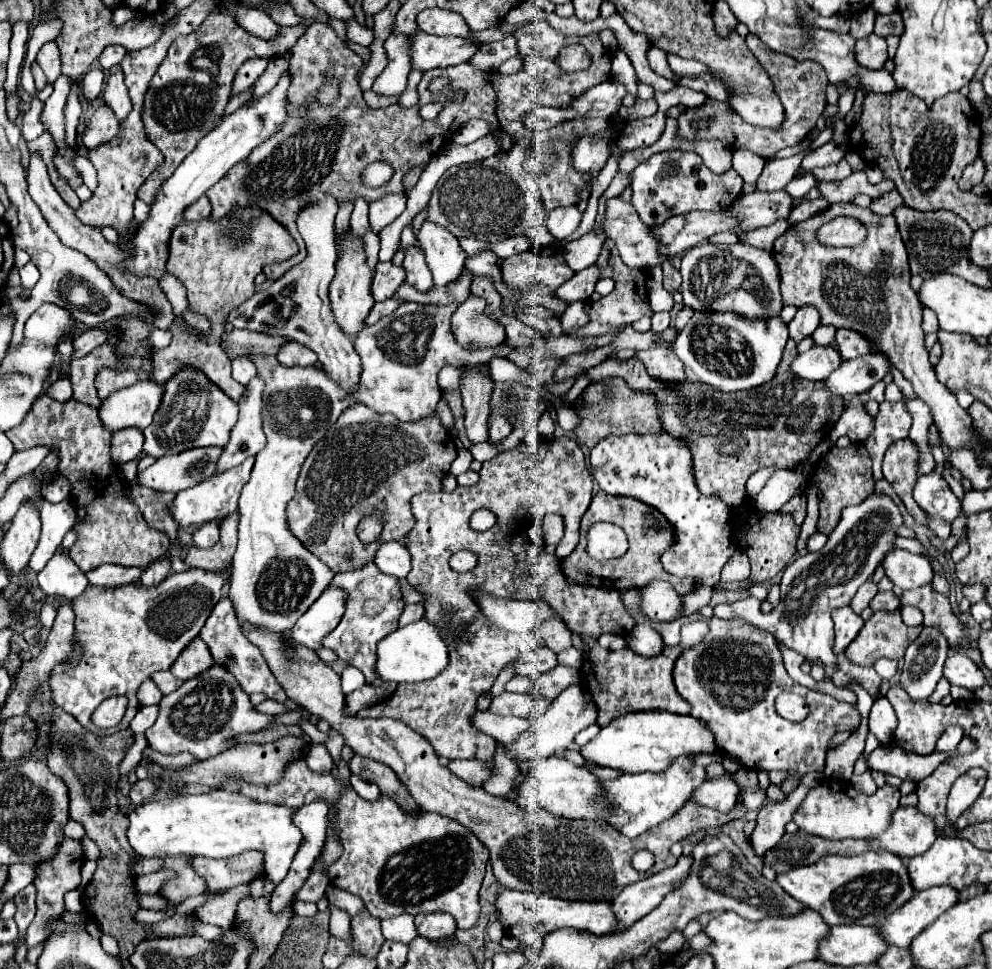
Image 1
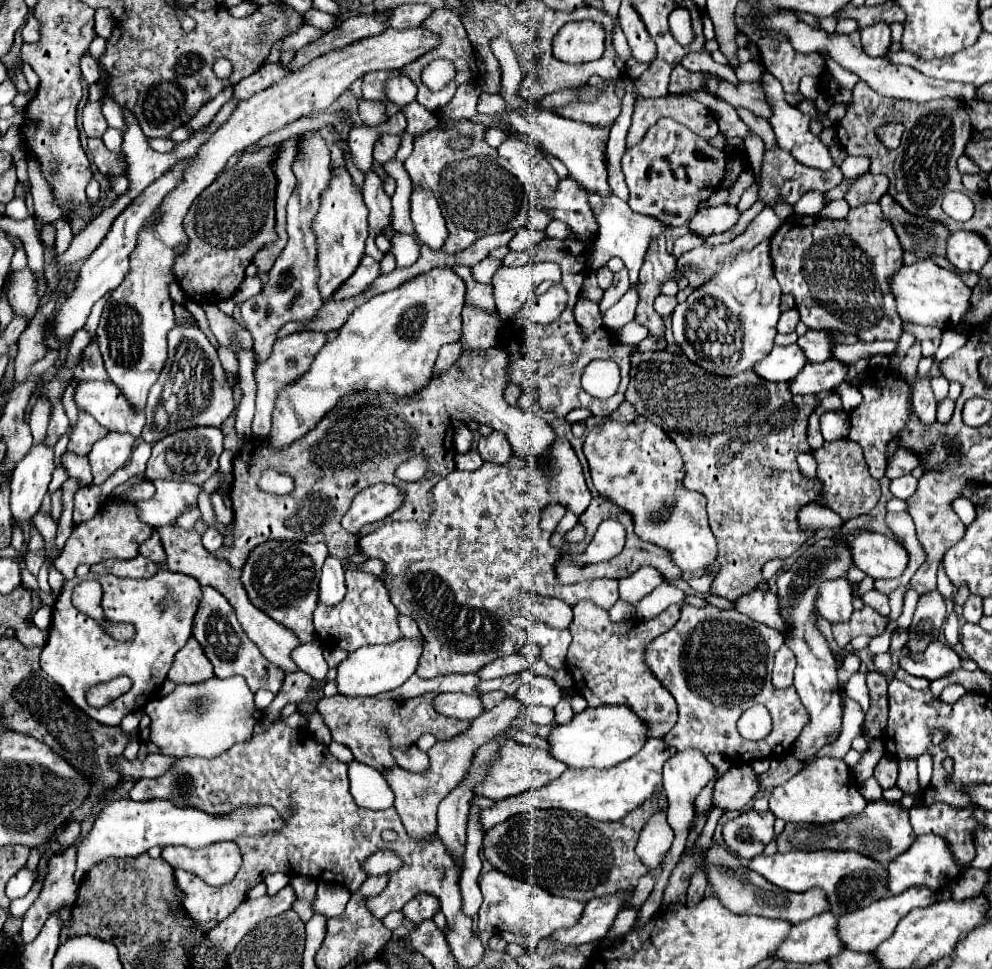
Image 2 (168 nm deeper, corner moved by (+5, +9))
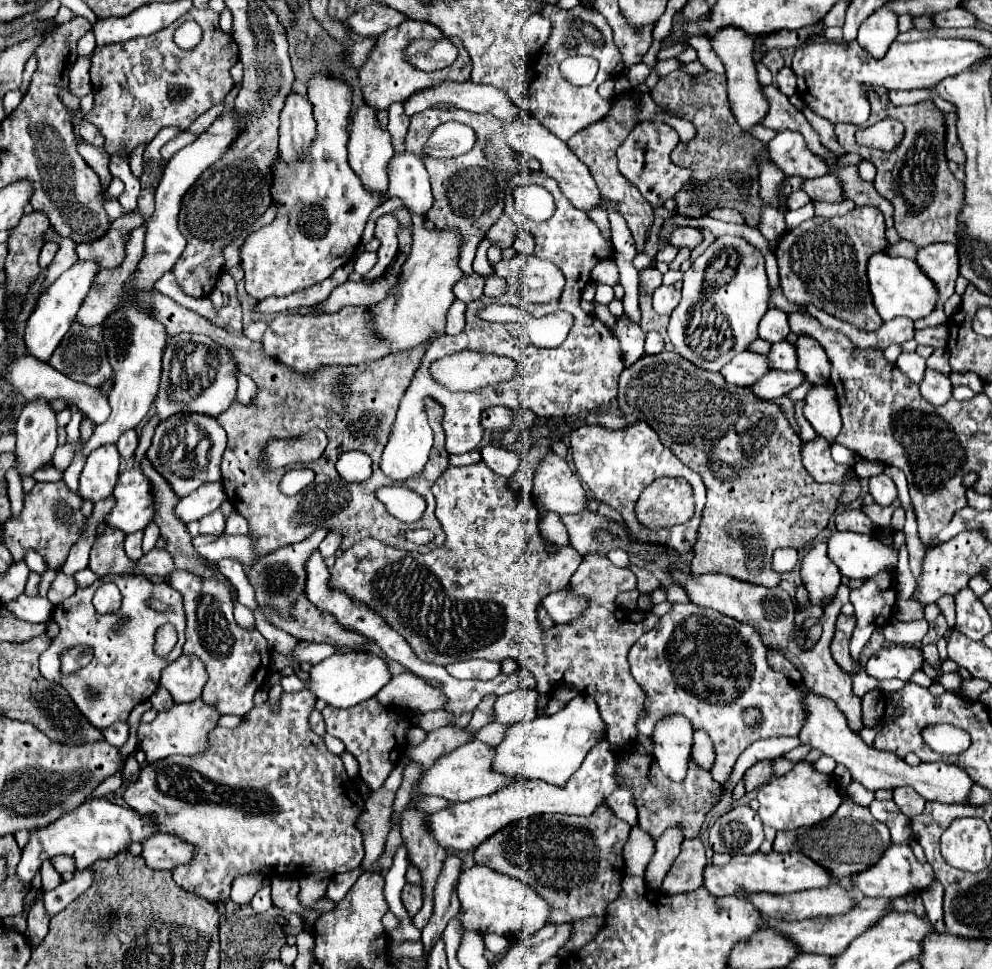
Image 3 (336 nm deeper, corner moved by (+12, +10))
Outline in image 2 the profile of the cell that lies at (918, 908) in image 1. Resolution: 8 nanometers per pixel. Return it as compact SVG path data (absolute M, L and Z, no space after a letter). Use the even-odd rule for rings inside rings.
M913 886L909 890L905 890L899 896L889 896L889 898L881 898L873 904L869 904L869 908L859 908L857 912L849 912L849 916L839 916L839 932L841 932L841 940L845 940L845 946L849 950L859 950L859 952L873 952L879 948L881 942L889 940L889 936L893 936L895 926L899 924L899 920L909 914L913 908L925 908L929 904L935 902L935 892L931 892L925 886Z

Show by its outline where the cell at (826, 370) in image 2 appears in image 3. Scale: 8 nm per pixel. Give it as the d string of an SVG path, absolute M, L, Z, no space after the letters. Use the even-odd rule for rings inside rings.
M768 371L762 379L758 379L750 389L758 399L770 401L776 397L786 395L790 389L798 387L804 381L800 371L790 371L790 373L782 373L782 371Z

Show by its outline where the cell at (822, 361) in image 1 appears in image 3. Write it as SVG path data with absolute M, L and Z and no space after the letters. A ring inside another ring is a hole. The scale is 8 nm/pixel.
M744 351L736 355L728 365L724 365L720 369L720 375L728 385L748 387L750 383L756 383L768 369L770 367L766 363L766 355Z

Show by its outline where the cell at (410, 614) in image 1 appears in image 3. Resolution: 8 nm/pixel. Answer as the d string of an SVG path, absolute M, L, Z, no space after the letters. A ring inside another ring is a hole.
M402 673L402 675L394 677L374 697L382 705L406 705L408 709L418 709L422 713L444 709L444 705L446 705L444 693L426 685L414 673Z

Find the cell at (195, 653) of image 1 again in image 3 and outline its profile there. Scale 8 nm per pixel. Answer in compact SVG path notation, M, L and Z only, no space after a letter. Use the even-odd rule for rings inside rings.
M180 655L172 661L164 671L160 685L170 691L174 703L190 703L202 695L202 687L206 683L206 669L200 659L192 655Z

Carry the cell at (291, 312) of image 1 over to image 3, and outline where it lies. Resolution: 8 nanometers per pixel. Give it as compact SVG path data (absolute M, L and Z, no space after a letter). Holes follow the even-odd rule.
M292 91L280 111L280 155L286 161L296 161L308 153L316 135L316 121L312 117L312 103Z

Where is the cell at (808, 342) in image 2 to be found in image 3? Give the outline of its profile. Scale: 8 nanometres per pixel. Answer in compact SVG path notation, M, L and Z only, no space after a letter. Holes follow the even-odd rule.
M788 341L774 343L768 351L768 365L776 371L794 371L798 365L794 345L790 345Z

